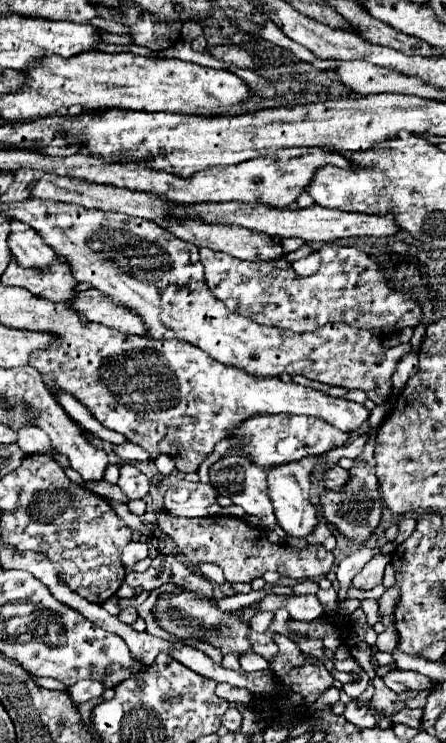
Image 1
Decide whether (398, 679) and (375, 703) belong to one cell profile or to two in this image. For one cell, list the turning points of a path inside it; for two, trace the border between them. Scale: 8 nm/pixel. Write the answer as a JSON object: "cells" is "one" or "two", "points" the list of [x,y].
{"cells":"two","points":[[382,678],[382,681],[384,681],[384,683],[390,689],[392,689],[392,691],[395,691],[396,693],[416,692],[430,687]]}

